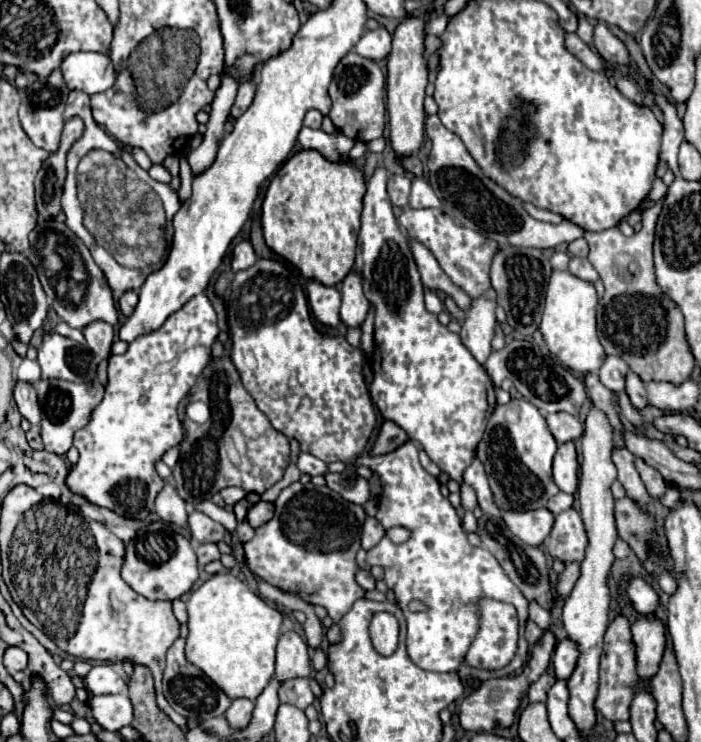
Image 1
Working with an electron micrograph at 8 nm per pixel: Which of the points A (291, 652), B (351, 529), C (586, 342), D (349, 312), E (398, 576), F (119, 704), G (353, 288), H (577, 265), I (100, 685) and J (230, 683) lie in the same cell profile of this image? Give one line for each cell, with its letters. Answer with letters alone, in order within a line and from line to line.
A
B
C
D G
E
F
H
I
J

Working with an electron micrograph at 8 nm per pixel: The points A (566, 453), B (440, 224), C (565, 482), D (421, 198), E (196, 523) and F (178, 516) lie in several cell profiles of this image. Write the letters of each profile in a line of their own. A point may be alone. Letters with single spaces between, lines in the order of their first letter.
A C
B
D
E
F

